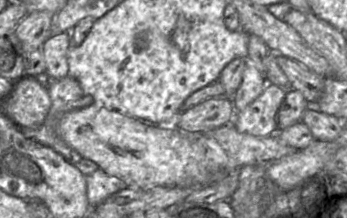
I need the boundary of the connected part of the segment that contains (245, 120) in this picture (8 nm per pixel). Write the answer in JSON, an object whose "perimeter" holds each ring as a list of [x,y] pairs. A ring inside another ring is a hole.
{"perimeter":[[[266,84],[262,94],[244,110],[236,112],[233,126],[241,132],[257,137],[267,137],[277,133],[277,113],[287,90],[275,84]]]}

